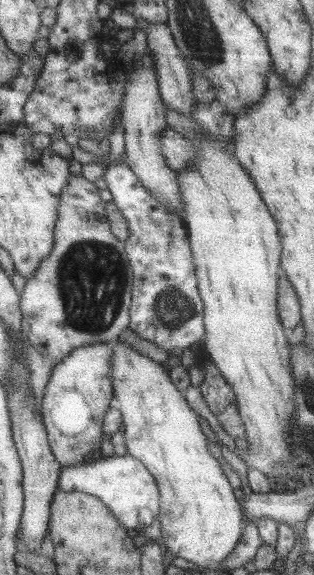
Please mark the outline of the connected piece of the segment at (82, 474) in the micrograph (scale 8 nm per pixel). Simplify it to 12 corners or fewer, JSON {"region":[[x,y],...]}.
{"region":[[108,451],[65,467],[60,491],[96,495],[129,530],[164,542],[160,482]]}

